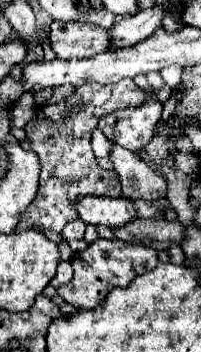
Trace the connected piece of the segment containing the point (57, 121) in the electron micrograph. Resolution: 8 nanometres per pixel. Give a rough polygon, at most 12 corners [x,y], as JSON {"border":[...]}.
{"border":[[133,79],[87,83],[25,125],[39,191],[17,229],[61,233],[79,195],[119,197],[91,133],[105,113],[137,107]]}

